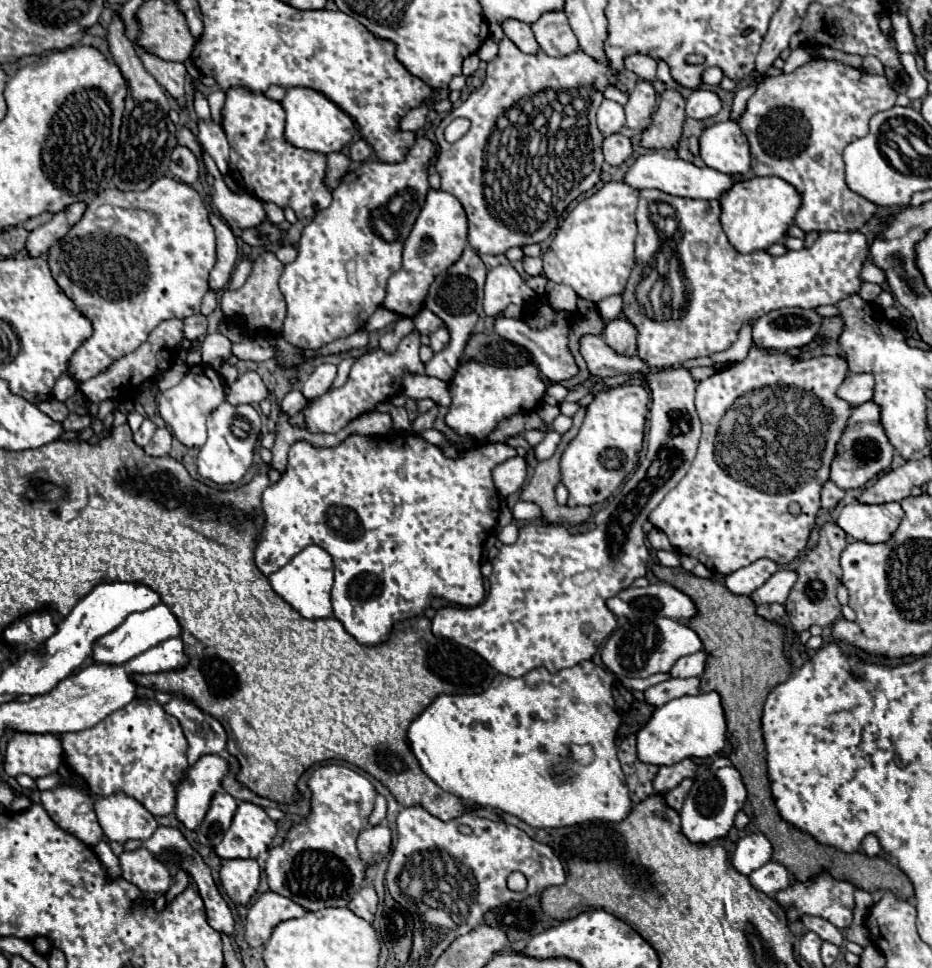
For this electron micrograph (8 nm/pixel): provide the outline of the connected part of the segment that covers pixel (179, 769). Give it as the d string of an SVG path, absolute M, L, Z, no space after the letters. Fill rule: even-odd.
M136 697L132 703L126 707L114 711L108 715L100 725L94 725L84 731L76 733L66 733L62 735L64 741L64 757L68 759L72 771L82 775L90 789L96 795L114 795L114 793L124 793L134 797L138 803L142 803L152 815L165 816L174 811L176 803L176 785L184 779L186 775L186 737L182 735L182 727L178 719L170 717L154 699L144 699Z

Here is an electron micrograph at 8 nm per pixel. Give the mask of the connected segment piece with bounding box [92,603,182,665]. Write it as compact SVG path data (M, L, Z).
M158 603L142 613L134 613L134 615L128 615L126 621L114 629L112 633L108 633L106 637L102 637L96 645L94 645L94 651L92 651L92 659L98 661L98 663L110 663L110 665L122 665L124 661L130 661L132 657L144 653L146 649L166 641L166 639L172 639L172 637L178 637L182 631L180 623L178 623L178 617L170 611L168 605L164 603Z

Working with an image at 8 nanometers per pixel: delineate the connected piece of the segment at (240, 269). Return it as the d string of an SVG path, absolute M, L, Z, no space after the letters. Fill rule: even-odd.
M242 259L242 261L240 261L240 265L236 267L236 271L234 271L234 275L232 275L230 289L238 289L238 287L244 285L244 281L246 281L246 277L248 277L248 273L250 273L250 267L252 267L252 263L250 263L248 259Z

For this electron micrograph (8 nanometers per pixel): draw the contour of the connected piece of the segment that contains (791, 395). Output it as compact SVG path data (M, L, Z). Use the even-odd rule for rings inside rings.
M752 345L750 353L744 361L732 363L730 367L726 367L722 371L716 371L706 381L700 381L698 387L696 387L696 411L698 411L700 421L702 421L702 437L700 437L700 445L698 445L698 455L696 455L690 471L684 475L684 479L662 499L662 503L650 513L648 521L658 531L666 533L666 537L670 539L670 543L678 551L698 559L700 563L704 563L716 575L728 575L728 573L732 573L740 567L746 567L746 565L750 565L752 561L758 561L758 559L772 559L778 565L786 565L792 559L796 559L796 555L806 547L808 537L814 529L814 519L816 519L816 513L820 509L820 489L828 481L828 473L830 473L828 469L830 469L830 463L834 459L836 443L840 441L840 435L844 433L848 415L852 411L850 403L836 397L836 391L838 391L842 379L846 377L846 373L848 373L848 365L842 357L822 355L822 357L812 357L808 361L796 361L790 355L766 353L764 349ZM792 501L800 503L800 507L802 507L802 513L798 517L788 513L788 505Z

